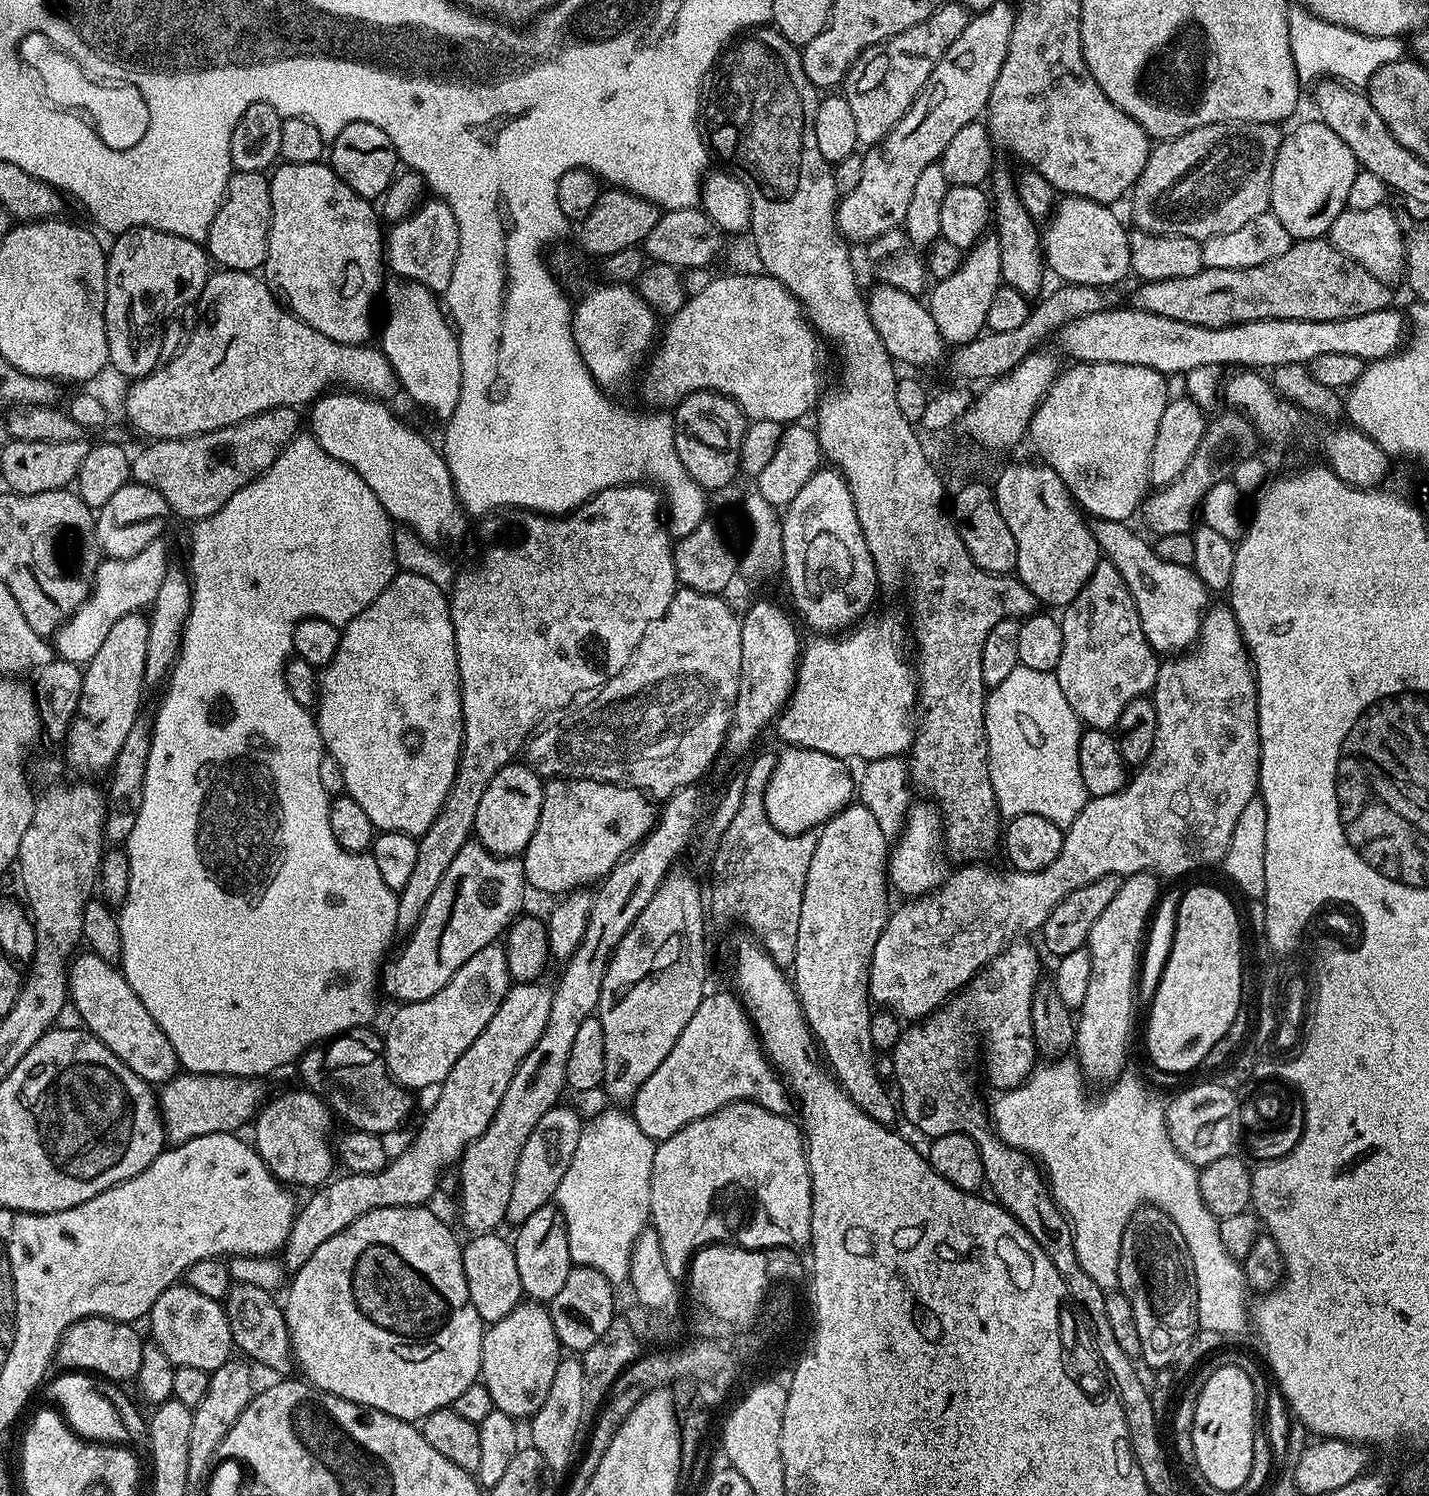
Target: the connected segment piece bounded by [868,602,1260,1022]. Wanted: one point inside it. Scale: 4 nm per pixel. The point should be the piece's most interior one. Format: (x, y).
(1177, 814)

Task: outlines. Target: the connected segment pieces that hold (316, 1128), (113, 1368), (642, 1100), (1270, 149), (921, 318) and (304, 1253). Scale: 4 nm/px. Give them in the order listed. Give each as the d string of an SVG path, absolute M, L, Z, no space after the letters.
M299 1091L284 1092L273 1100L271 1097L256 1113L254 1147L277 1180L288 1186L305 1184L308 1190L312 1190L323 1185L333 1175L334 1152L330 1147L328 1131L332 1128L334 1113L313 1092Z
M87 1316L76 1320L60 1335L56 1344L55 1363L60 1363L60 1368L64 1370L105 1376L108 1380L135 1381L138 1366L142 1366L145 1341L140 1340L139 1334L132 1328L135 1327L131 1323L105 1316Z
M728 992L705 995L698 1010L694 1010L694 1018L686 1022L686 1030L674 1042L674 1050L666 1054L662 1066L642 1082L632 1097L630 1114L642 1126L642 1134L651 1140L670 1138L682 1126L706 1118L727 1104L757 1104L779 1116L791 1113L791 1108L793 1111L789 1089L768 1063L748 1013L739 999Z
M1229 122L1202 126L1173 140L1159 141L1149 151L1146 166L1130 193L1135 227L1155 236L1185 236L1203 242L1211 236L1230 234L1269 211L1274 158L1282 139L1280 130L1275 124Z
M877 283L875 287L866 296L870 322L874 330L878 330L878 338L882 346L886 346L893 361L901 365L904 363L913 364L916 368L928 368L938 363L943 356L945 359L946 345L938 334L938 326L934 326L934 318L927 303L920 296L911 296L906 294L906 290L898 290L889 284Z
M516 982L509 987L506 998L502 998L486 1030L482 1030L478 1038L471 1042L439 1085L436 1093L440 1093L428 1117L421 1122L412 1145L402 1149L397 1156L395 1153L381 1172L337 1175L317 1187L309 1195L313 1196L299 1205L282 1249L285 1273L294 1274L306 1266L310 1254L314 1254L326 1238L334 1238L334 1234L346 1230L346 1226L362 1218L362 1214L375 1208L415 1208L429 1203L428 1199L440 1184L440 1172L446 1171L451 1164L453 1167L470 1142L477 1140L486 1126L490 1126L498 1110L498 1102L502 1102L502 1094L506 1094L506 1086L510 1086L510 1078L514 1078L522 1058L534 1050L534 1042L538 1042L538 1038L542 1038L542 1030L546 1030L551 1001L552 988L544 982Z

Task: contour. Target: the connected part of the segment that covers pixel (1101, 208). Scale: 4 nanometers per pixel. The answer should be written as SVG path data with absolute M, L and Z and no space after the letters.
M1065 195L1057 203L1054 211L1047 217L1046 225L1042 232L1042 247L1047 267L1057 276L1057 281L1065 284L1085 284L1106 288L1116 286L1116 283L1125 275L1131 273L1130 242L1128 241L1129 229L1124 229L1124 224L1112 213L1113 209L1106 204L1099 204L1088 200L1085 196Z

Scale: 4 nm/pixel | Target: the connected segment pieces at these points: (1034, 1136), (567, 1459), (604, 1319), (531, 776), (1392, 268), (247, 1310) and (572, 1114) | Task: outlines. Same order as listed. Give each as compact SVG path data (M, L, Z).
M1056 1058L1051 1062L1037 1063L1024 1083L1020 1084L1017 1088L1005 1088L995 1093L996 1097L992 1100L992 1108L990 1104L991 1127L1003 1144L1017 1148L1017 1150L1024 1152L1039 1163L1048 1181L1048 1188L1052 1191L1052 1197L1056 1199L1056 1205L1058 1205L1060 1209L1064 1211L1064 1215L1068 1217L1068 1225L1072 1228L1074 1250L1078 1254L1080 1269L1086 1274L1090 1274L1090 1278L1094 1278L1094 1282L1098 1282L1100 1288L1112 1290L1120 1283L1120 1279L1118 1278L1118 1262L1120 1261L1120 1251L1122 1250L1122 1234L1126 1230L1128 1220L1140 1207L1144 1205L1155 1206L1161 1208L1162 1211L1172 1219L1174 1226L1178 1226L1178 1230L1182 1230L1182 1238L1186 1238L1186 1246L1190 1250L1190 1258L1194 1262L1196 1289L1198 1290L1198 1302L1196 1303L1197 1325L1199 1325L1203 1331L1205 1328L1208 1332L1240 1332L1247 1324L1248 1327L1250 1324L1250 1300L1248 1304L1250 1289L1244 1277L1244 1269L1241 1261L1233 1260L1231 1254L1226 1250L1226 1246L1222 1246L1219 1219L1208 1209L1206 1202L1202 1202L1200 1174L1197 1165L1191 1164L1186 1158L1182 1158L1182 1154L1178 1154L1178 1150L1170 1138L1168 1127L1164 1121L1165 1105L1163 1103L1159 1104L1134 1077L1128 1075L1129 1074L1121 1075L1119 1078L1111 1081L1110 1086L1105 1087L1108 1089L1106 1089L1101 1096L1088 1096L1087 1090L1084 1089L1084 1080L1086 1081L1085 1073L1075 1059Z
M561 1358L558 1370L554 1370L554 1382L550 1382L550 1394L546 1394L546 1402L542 1402L540 1409L530 1418L531 1447L536 1448L542 1458L546 1458L548 1467L553 1470L573 1463L572 1451L576 1448L576 1435L580 1432L580 1423L585 1423L586 1420L582 1404L583 1384L581 1361L576 1358Z
M573 1267L572 1273L566 1278L562 1290L554 1294L547 1305L550 1322L554 1322L554 1334L558 1334L561 1349L572 1354L581 1354L590 1349L613 1324L616 1312L616 1296L614 1285L604 1274L593 1268Z
M524 762L506 765L494 778L490 786L482 790L482 802L478 802L478 814L474 814L474 836L484 849L495 856L519 857L534 838L538 826L538 814L542 814L542 798L545 781Z
M1387 203L1374 206L1374 210L1354 210L1345 208L1338 218L1330 226L1327 239L1332 241L1333 246L1346 258L1358 262L1378 282L1389 286L1403 281L1406 276L1408 263L1406 262L1406 246L1404 245L1404 230L1400 226L1400 217L1389 207Z
M233 1283L228 1291L227 1300L223 1301L224 1313L228 1315L230 1330L232 1331L232 1342L237 1349L245 1352L253 1365L261 1364L276 1374L288 1374L294 1368L294 1357L292 1355L292 1343L288 1337L288 1327L284 1317L283 1307L276 1304L275 1295L266 1289L259 1289L242 1283Z
M557 1106L542 1114L538 1126L526 1138L526 1146L522 1146L522 1155L518 1157L518 1166L514 1170L514 1186L510 1190L510 1204L506 1206L506 1220L512 1226L519 1226L542 1206L546 1206L556 1195L562 1182L562 1174L566 1174L566 1166L570 1166L570 1158L574 1158L574 1149L578 1146L582 1117L575 1107Z

